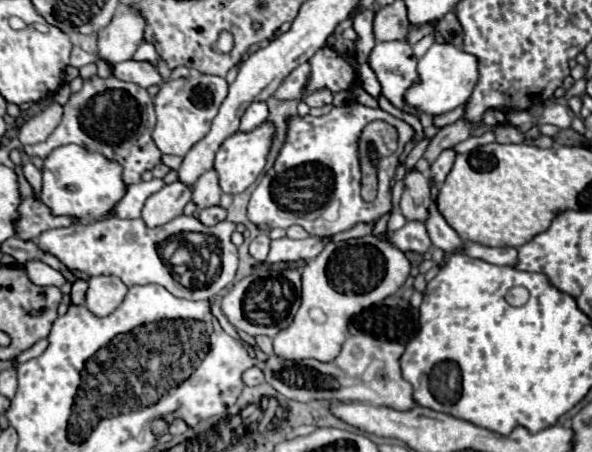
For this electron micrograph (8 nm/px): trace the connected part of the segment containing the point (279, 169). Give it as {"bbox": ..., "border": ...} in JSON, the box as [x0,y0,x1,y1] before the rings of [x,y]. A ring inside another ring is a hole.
{"bbox":[248,100,414,236],"border":[[[356,100],[334,106],[324,116],[290,116],[286,142],[282,144],[274,166],[262,176],[258,186],[254,188],[248,202],[248,220],[256,226],[270,228],[290,228],[300,224],[312,236],[332,236],[336,232],[350,230],[358,222],[376,222],[384,214],[392,210],[392,178],[398,166],[398,158],[404,152],[404,146],[414,140],[414,130],[404,122],[394,118],[392,114],[380,108],[368,108],[358,104]],[[372,120],[384,120],[398,130],[398,150],[390,156],[390,168],[380,168],[378,196],[374,202],[364,202],[360,198],[360,168],[358,168],[358,136],[362,128]],[[274,186],[274,192],[272,192]],[[336,194],[340,200],[340,216],[336,222],[322,220],[322,208]],[[280,198],[280,200],[278,200]]]}

